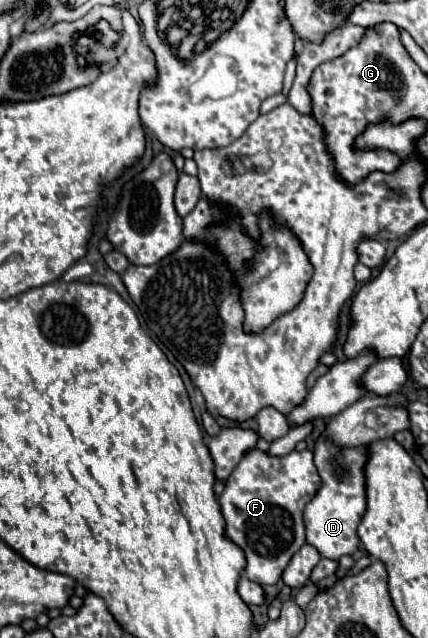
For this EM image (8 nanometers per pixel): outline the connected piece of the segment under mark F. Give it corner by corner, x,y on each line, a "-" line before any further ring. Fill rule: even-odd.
259,449
249,451
233,469
225,483
225,491
219,497
221,513
225,519
225,537
239,545
245,553
245,575
259,585
275,585
281,579
283,569
291,557
305,545
303,509
319,491
321,479
313,463
311,451
291,451
285,457
271,457

